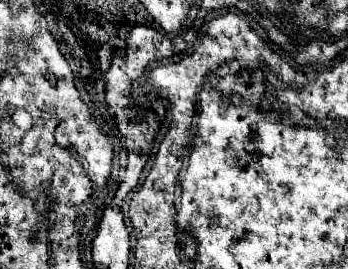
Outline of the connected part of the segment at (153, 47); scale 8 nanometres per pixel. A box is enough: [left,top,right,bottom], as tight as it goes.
[126,25,172,79]

